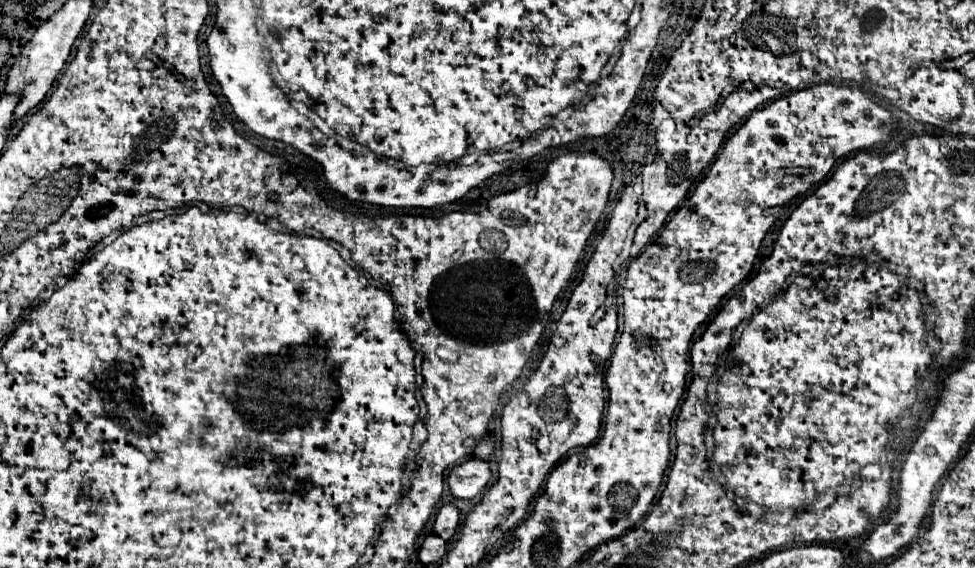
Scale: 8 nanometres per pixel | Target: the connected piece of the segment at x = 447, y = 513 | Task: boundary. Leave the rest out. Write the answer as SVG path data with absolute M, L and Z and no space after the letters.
M444 504L438 510L436 522L434 522L434 532L438 536L442 536L444 540L450 540L456 534L458 524L460 524L460 510L454 504Z

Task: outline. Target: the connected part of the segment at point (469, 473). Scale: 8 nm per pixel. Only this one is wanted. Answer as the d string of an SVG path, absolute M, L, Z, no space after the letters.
M472 458L472 460L452 468L452 472L448 476L448 484L456 498L474 498L488 486L490 478L492 478L490 464L486 464L478 458Z

